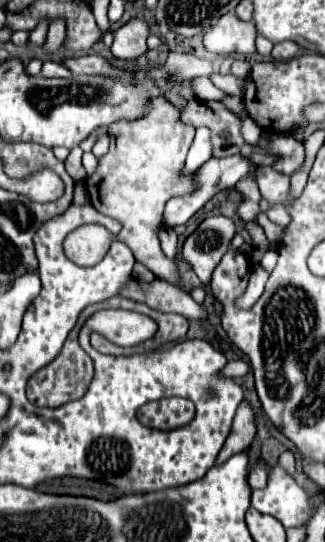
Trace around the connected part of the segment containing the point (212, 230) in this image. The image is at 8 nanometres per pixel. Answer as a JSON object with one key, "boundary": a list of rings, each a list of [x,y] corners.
{"boundary":[[[209,216],[193,234],[187,236],[181,248],[181,256],[185,262],[189,262],[199,280],[211,280],[211,274],[227,252],[233,236],[235,224],[231,218]]]}

